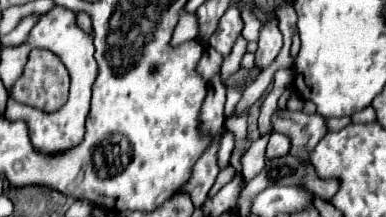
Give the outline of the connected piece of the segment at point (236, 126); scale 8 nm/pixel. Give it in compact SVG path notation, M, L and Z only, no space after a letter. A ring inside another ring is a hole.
M246 114L242 116L230 116L224 124L226 130L230 130L234 134L234 150L232 150L232 156L230 156L230 164L234 166L234 170L242 170L242 152L244 152L244 146L246 146Z

